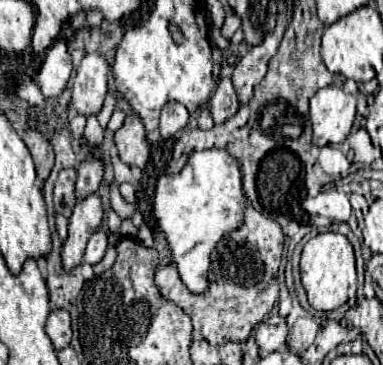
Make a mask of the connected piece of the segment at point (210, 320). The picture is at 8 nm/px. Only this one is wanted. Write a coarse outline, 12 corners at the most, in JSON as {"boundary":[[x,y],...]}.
{"boundary":[[251,206],[213,252],[209,294],[155,284],[207,342],[245,342],[279,298],[281,226]]}

